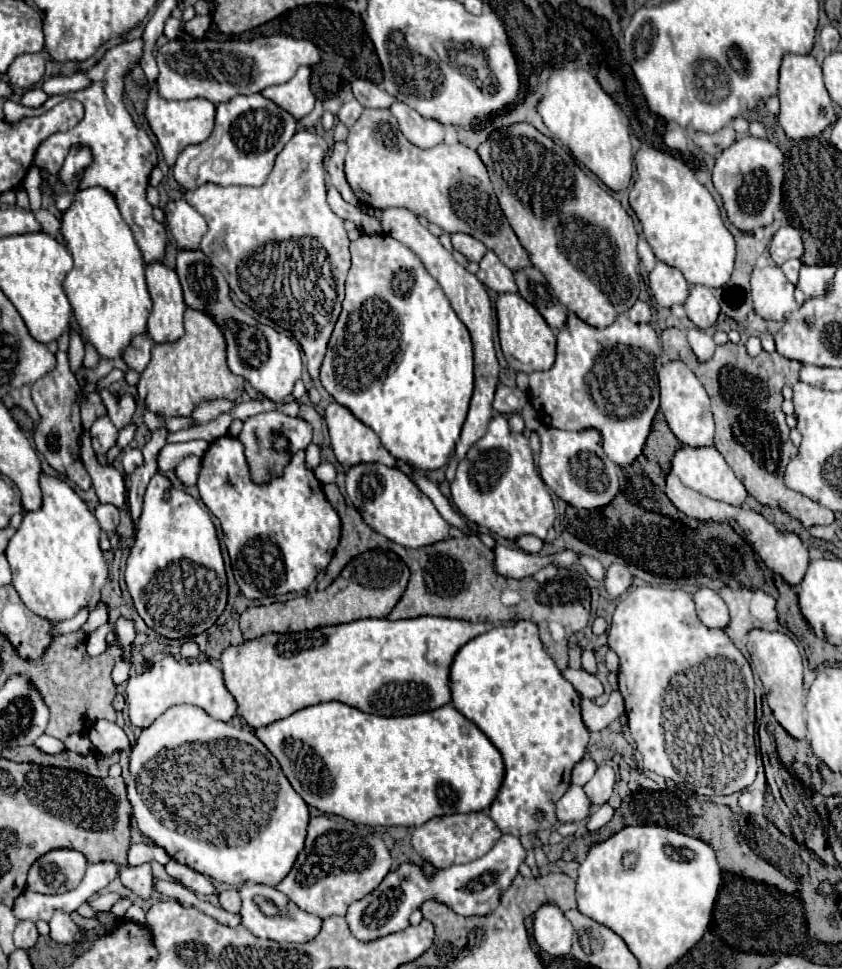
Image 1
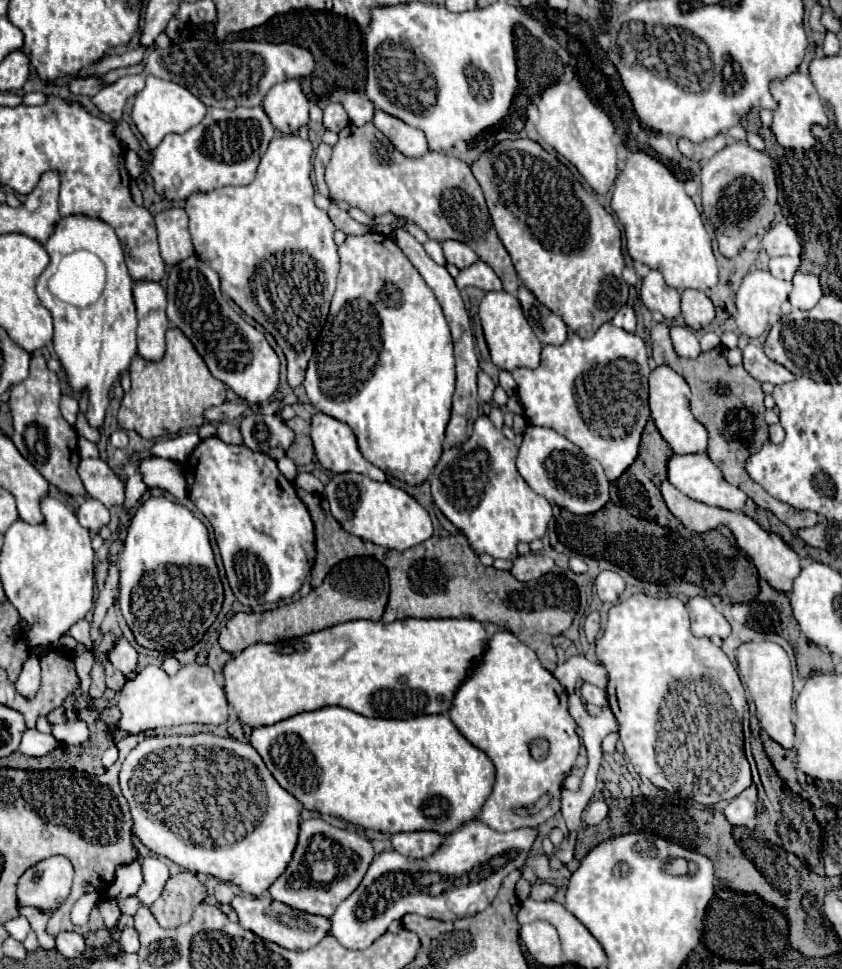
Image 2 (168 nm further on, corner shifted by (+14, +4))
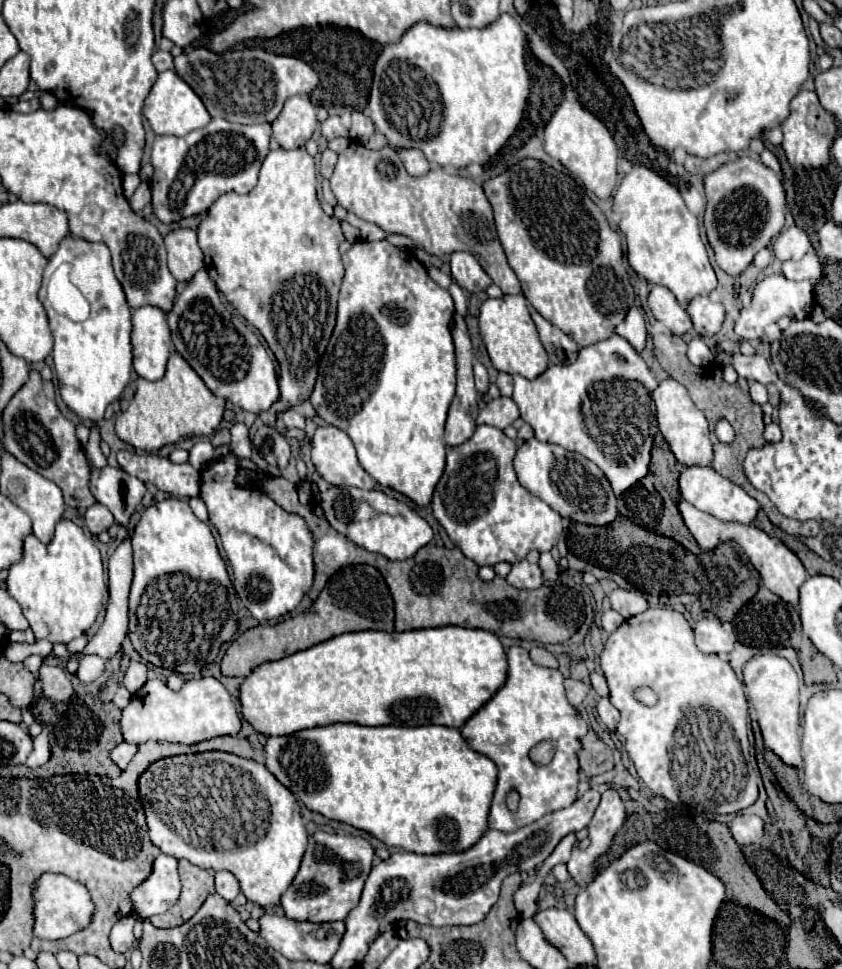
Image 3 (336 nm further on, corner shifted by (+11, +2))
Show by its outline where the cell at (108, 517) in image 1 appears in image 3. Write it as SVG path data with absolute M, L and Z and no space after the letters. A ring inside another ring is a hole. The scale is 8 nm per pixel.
M95 502L95 504L93 504L91 508L87 508L87 512L85 512L85 526L89 528L89 532L91 532L93 536L105 532L113 522L115 522L115 518L113 518L113 514L109 512L109 508L103 506L103 504L99 504L99 502Z

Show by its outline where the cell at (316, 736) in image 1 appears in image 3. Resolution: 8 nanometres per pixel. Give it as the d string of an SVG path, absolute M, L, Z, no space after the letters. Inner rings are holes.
M337 722L337 724L329 724L329 726L299 730L299 732L287 734L287 736L275 736L275 738L271 736L271 738L267 738L267 744L265 744L265 766L309 810L319 812L325 818L345 822L349 826L365 830L365 832L373 834L375 838L379 838L381 842L385 842L387 846L411 850L411 852L417 852L417 854L461 852L461 850L471 848L487 828L487 814L489 814L489 806L491 806L495 784L497 784L497 766L493 764L493 760L489 760L487 756L471 750L457 728L437 726L437 724L409 728L409 726L393 726L393 724L391 726L361 726L361 724L351 724L351 722Z

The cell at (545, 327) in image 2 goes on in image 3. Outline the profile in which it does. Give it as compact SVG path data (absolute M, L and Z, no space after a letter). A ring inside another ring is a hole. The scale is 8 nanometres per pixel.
M529 306L529 312L531 312L531 318L537 326L537 332L539 332L539 338L541 338L541 344L543 348L547 350L549 354L549 360L551 364L569 364L577 358L577 344L571 340L571 336L567 336L565 332L561 332L559 328L555 328L549 320L545 320L533 306Z

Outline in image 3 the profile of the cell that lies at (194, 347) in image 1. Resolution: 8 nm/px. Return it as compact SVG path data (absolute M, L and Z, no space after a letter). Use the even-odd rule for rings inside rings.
M173 352L169 356L167 372L161 380L135 380L133 402L117 418L115 432L121 440L129 442L131 446L153 452L165 444L175 444L181 438L213 434L221 422L223 412L225 400L221 396L215 396L203 384L201 376L187 364L187 360L183 360L183 356L179 356L179 352Z

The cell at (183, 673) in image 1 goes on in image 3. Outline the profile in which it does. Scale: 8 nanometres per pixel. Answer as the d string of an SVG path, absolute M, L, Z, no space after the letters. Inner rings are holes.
M213 676L187 680L181 690L171 690L163 680L149 678L145 686L131 696L131 702L121 710L121 732L125 742L169 740L183 744L197 744L215 736L237 734L241 720L227 688Z

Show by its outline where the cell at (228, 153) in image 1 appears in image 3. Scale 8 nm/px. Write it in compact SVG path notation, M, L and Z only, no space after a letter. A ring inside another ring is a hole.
M213 118L205 128L193 130L187 136L157 136L153 142L153 154L151 164L155 168L155 174L151 178L151 190L153 190L153 212L161 222L177 222L181 218L189 218L193 214L207 212L207 208L225 192L237 192L247 194L257 184L259 168L269 152L269 140L271 140L271 124L231 124L223 118Z

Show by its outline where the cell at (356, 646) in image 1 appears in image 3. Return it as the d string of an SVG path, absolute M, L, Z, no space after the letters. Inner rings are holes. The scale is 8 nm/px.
M441 626L441 628L421 628L421 630L407 630L407 632L379 632L379 630L367 630L367 632L345 632L339 636L333 636L331 640L325 640L323 644L315 644L303 652L295 652L291 656L285 656L283 660L271 660L267 664L259 664L251 676L243 678L243 684L239 688L239 700L241 700L241 712L243 718L261 734L265 736L283 736L293 734L297 730L325 726L333 722L357 722L365 726L385 726L385 724L399 724L399 726L423 726L423 724L443 724L451 728L461 728L465 720L477 712L505 682L507 676L507 658L505 650L499 642L499 638L493 632L479 630L479 628L461 628L461 626Z

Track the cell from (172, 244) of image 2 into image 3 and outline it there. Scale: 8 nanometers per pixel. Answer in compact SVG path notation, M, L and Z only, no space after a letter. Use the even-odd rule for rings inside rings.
M177 228L165 234L167 262L175 280L187 282L203 268L203 252L197 244L197 234L191 228Z

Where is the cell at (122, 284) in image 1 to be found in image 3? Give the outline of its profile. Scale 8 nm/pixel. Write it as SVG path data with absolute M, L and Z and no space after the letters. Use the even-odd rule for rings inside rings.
M65 236L57 248L57 252L49 258L49 264L43 274L43 286L39 290L39 300L43 302L49 324L55 336L53 360L59 378L59 388L63 394L63 402L73 406L73 412L85 422L99 422L107 406L117 400L131 380L133 370L133 344L131 344L131 308L127 298L123 296L123 286L119 284L113 264L111 250L103 242L87 242L75 236ZM63 262L91 264L91 316L83 322L73 322L67 316L61 316L53 310L47 300L45 284L47 284L47 268L59 268Z

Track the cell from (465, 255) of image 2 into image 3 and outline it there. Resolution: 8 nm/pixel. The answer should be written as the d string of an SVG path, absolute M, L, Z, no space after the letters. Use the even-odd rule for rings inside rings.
M471 252L451 254L451 276L467 292L485 290L491 284L491 278L483 272L479 260Z

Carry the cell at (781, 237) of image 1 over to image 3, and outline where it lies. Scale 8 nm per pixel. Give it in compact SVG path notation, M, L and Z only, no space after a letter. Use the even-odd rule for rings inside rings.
M795 224L785 226L773 242L773 252L775 252L777 260L781 260L781 262L799 260L809 250L811 250L811 242L809 242L807 234L801 228L797 228Z

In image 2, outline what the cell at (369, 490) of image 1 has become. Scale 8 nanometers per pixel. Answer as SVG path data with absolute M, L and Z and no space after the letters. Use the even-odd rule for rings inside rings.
M336 474L324 488L324 498L330 504L330 514L340 526L360 536L362 540L404 552L432 536L432 520L428 512L404 490L390 486L388 482L372 482L362 474Z

